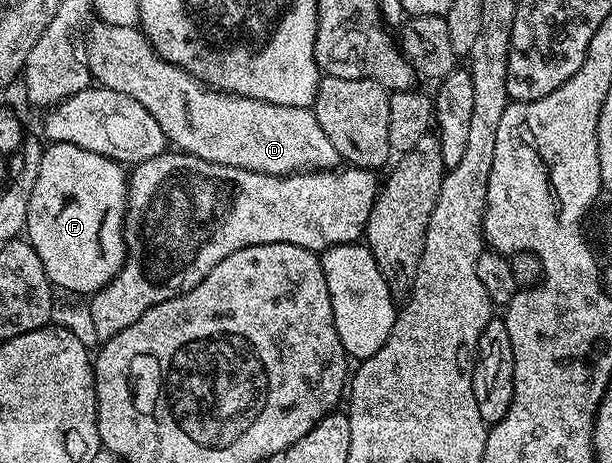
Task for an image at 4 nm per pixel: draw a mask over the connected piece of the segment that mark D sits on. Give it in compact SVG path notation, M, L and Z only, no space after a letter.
M93 21L83 35L83 58L90 76L100 86L115 89L126 97L135 97L163 129L166 140L176 150L194 155L203 161L227 165L235 169L247 169L268 175L296 175L311 171L331 171L342 162L341 154L331 145L331 137L323 133L323 125L314 117L309 107L275 105L258 99L248 99L242 95L228 95L225 91L214 91L197 80L190 71L184 71L154 49L137 27L124 27Z

